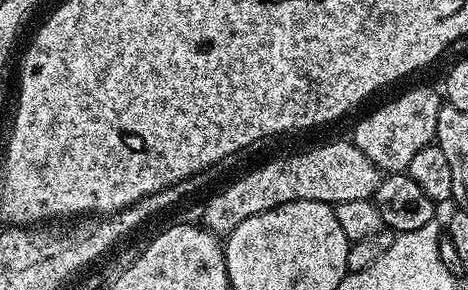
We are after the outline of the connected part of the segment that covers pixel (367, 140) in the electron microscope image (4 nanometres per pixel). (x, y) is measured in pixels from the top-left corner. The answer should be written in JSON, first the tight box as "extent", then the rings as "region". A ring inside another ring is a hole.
{"extent":[350,87,442,172],"region":[[[416,87],[413,91],[382,104],[377,111],[372,111],[365,119],[357,121],[356,128],[350,135],[350,142],[362,149],[362,153],[366,153],[366,157],[370,157],[370,161],[374,161],[381,172],[407,172],[418,149],[429,146],[436,138],[438,113],[442,106],[441,96],[437,95],[428,87]]]}

